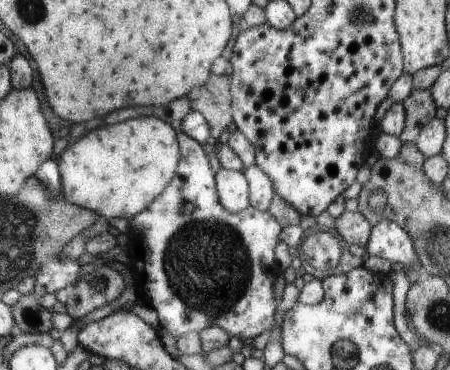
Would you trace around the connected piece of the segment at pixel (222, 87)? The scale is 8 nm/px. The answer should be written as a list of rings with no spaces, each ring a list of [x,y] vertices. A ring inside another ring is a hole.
[[[230,73],[222,76],[214,74],[202,88],[192,92],[190,98],[192,111],[204,116],[212,138],[219,141],[222,132],[233,122]]]

